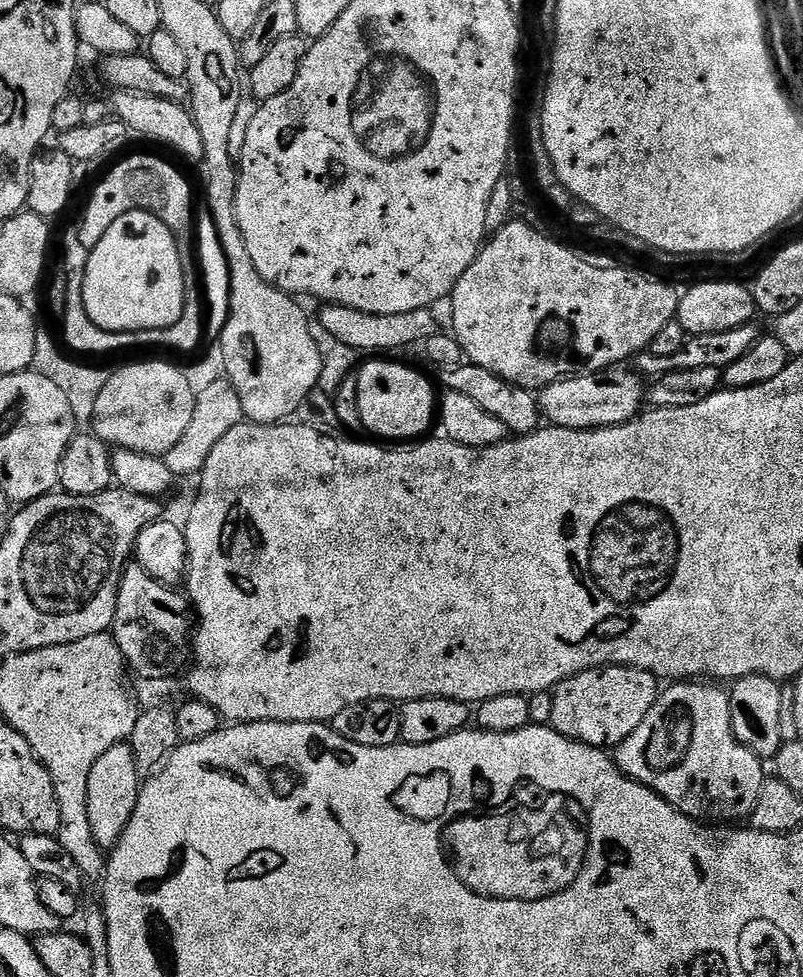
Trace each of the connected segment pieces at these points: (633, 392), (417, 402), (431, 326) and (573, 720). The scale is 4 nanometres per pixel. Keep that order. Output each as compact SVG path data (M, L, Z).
M613 366L603 372L586 372L555 380L539 389L538 399L543 419L549 425L557 428L609 428L640 415L646 400L646 384L640 373L631 367Z
M372 358L369 360L372 360L369 362L369 364L367 364L367 362L361 363L359 365L358 371L355 373L356 377L358 378L358 410L360 411L361 425L363 425L365 429L369 428L369 430L372 431L374 435L381 436L381 438L376 437L379 438L381 441L392 440L384 442L412 442L415 441L417 438L423 437L425 433L427 433L424 431L426 431L427 428L431 426L431 424L434 424L434 413L437 411L438 408L438 396L437 393L432 393L431 382L428 381L422 373L415 372L414 369L407 368L407 366L404 364L395 364L395 362L392 361L392 358Z
M324 304L321 309L320 324L325 334L333 336L335 343L350 346L361 354L392 354L395 348L404 348L407 344L423 345L438 331L432 308L409 310L406 314L366 314L341 304Z
M627 666L591 668L568 676L551 689L554 712L550 726L558 734L592 748L615 750L650 714L650 706L654 706L658 695L656 684L657 677L652 673Z

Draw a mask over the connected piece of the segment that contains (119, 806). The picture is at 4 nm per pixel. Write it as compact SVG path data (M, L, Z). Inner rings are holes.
M131 743L115 744L94 762L94 770L90 770L90 786L88 787L88 809L90 810L90 830L94 830L94 842L105 850L111 850L122 838L130 818L134 814L134 806L140 797L142 772L136 766Z

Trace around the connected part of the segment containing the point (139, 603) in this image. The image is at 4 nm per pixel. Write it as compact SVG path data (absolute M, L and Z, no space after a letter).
M132 562L118 586L118 602L110 634L122 650L125 665L148 680L164 680L190 660L190 624L180 617L180 600L173 589L162 586L142 565Z

